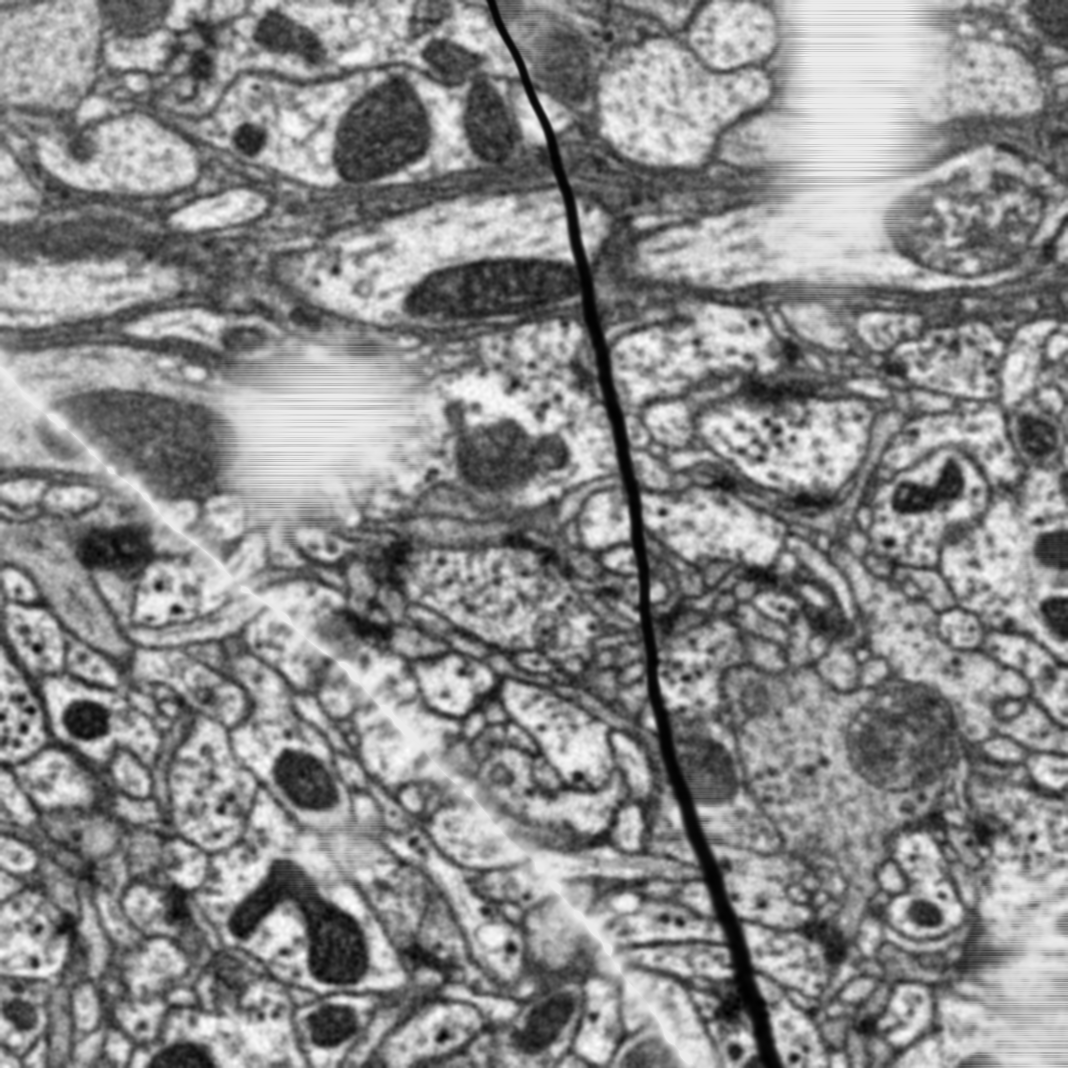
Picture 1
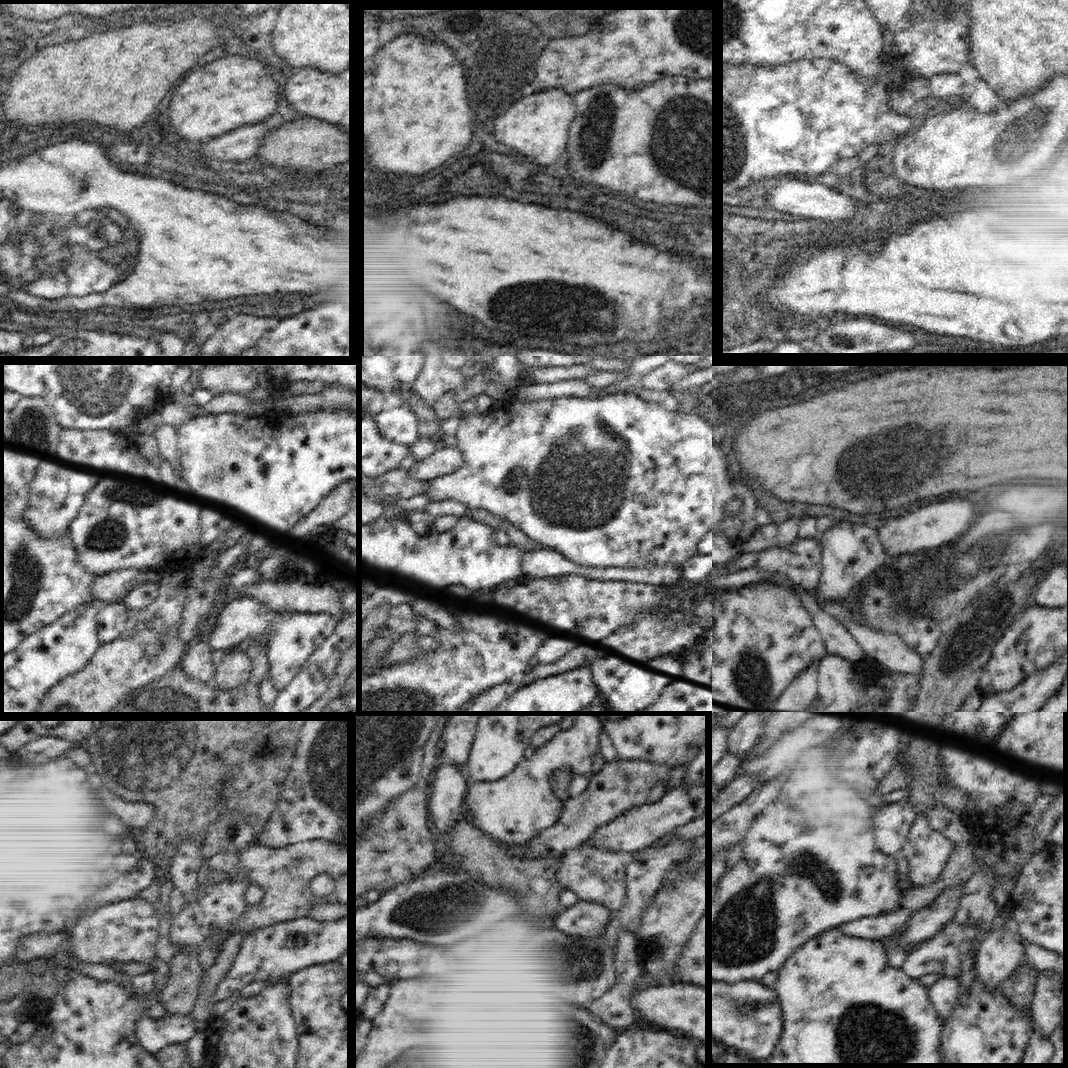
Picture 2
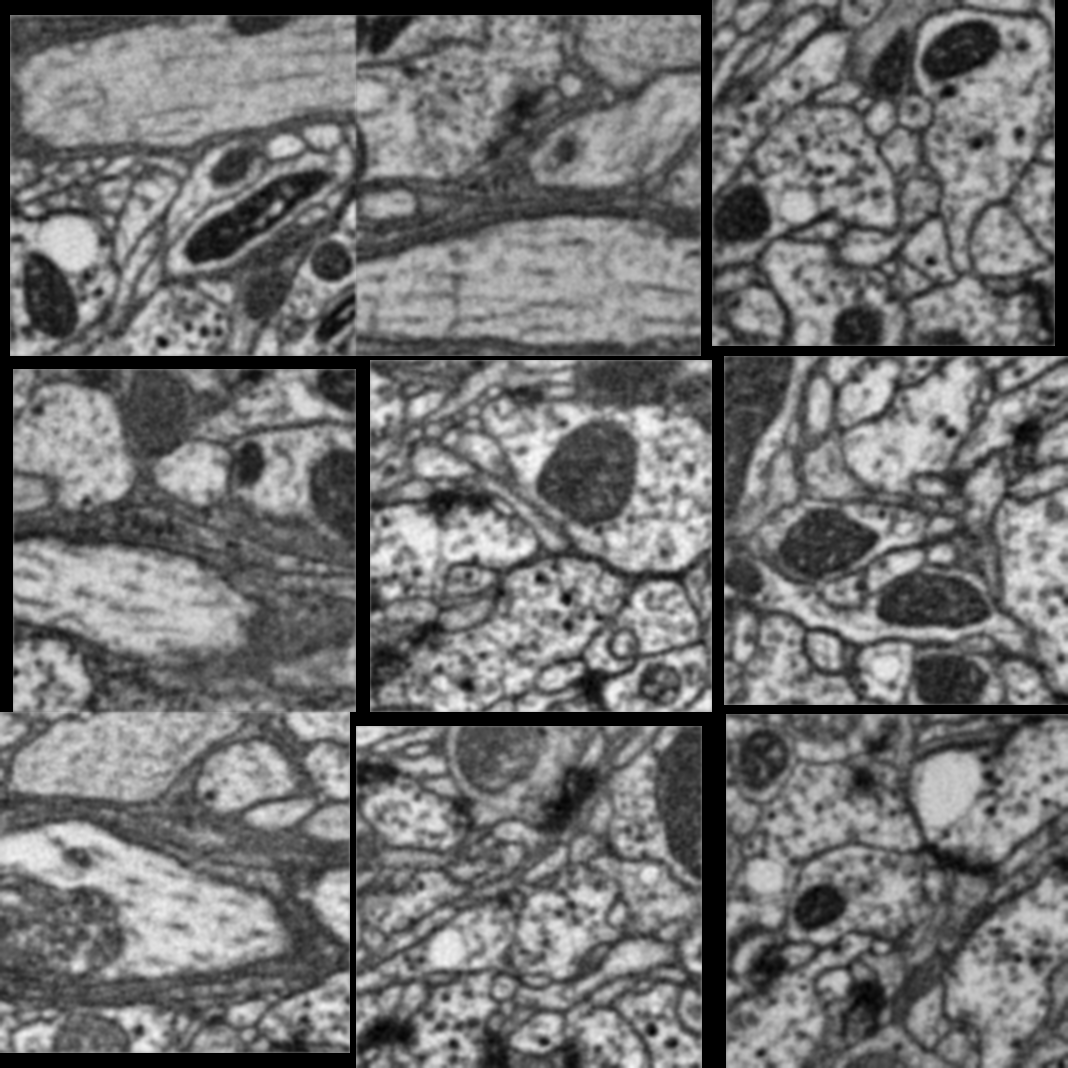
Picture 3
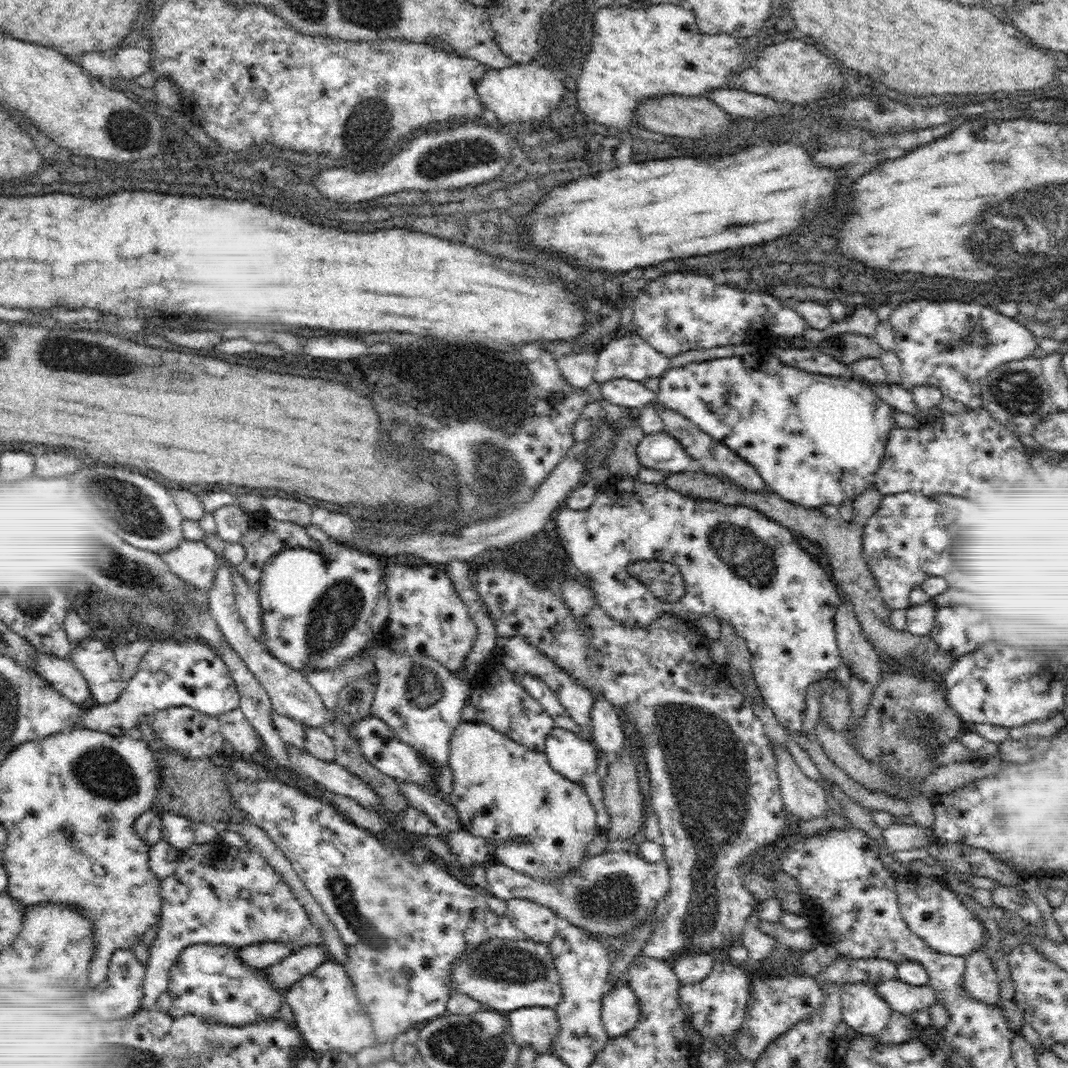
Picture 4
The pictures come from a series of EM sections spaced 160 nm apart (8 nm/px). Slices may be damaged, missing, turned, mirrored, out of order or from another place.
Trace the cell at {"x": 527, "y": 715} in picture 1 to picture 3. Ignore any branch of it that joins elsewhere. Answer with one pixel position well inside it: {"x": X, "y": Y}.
{"x": 866, "y": 395}

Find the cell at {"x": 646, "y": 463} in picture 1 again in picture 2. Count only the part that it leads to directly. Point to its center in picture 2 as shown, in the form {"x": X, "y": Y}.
{"x": 445, "y": 460}

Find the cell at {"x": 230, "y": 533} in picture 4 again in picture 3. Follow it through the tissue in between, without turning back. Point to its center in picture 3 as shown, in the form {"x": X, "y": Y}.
{"x": 110, "y": 194}

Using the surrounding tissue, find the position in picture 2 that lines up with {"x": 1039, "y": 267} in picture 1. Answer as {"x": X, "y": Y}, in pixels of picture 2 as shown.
{"x": 6, "y": 288}

